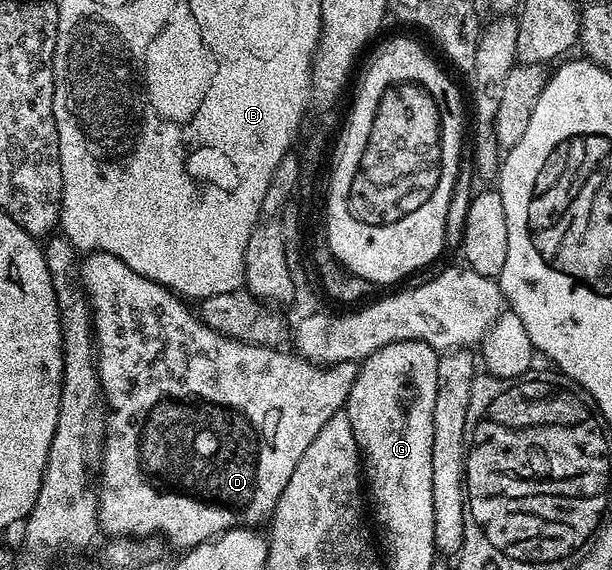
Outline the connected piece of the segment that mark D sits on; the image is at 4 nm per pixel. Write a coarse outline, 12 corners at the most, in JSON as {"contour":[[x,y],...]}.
{"contour":[[80,262],[98,525],[179,551],[273,515],[359,363],[238,342]]}

